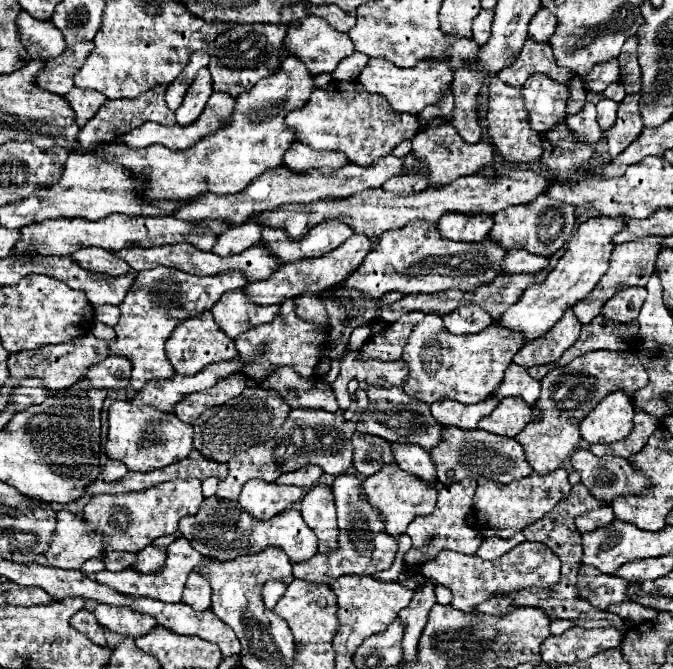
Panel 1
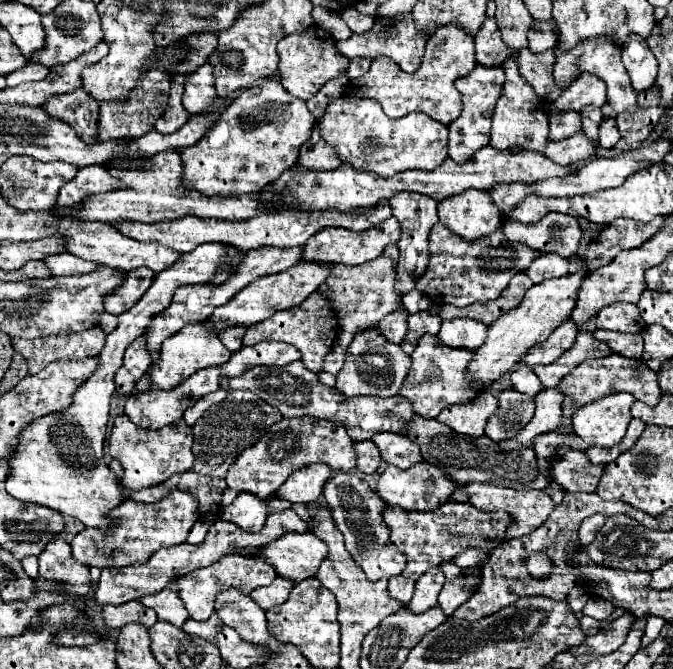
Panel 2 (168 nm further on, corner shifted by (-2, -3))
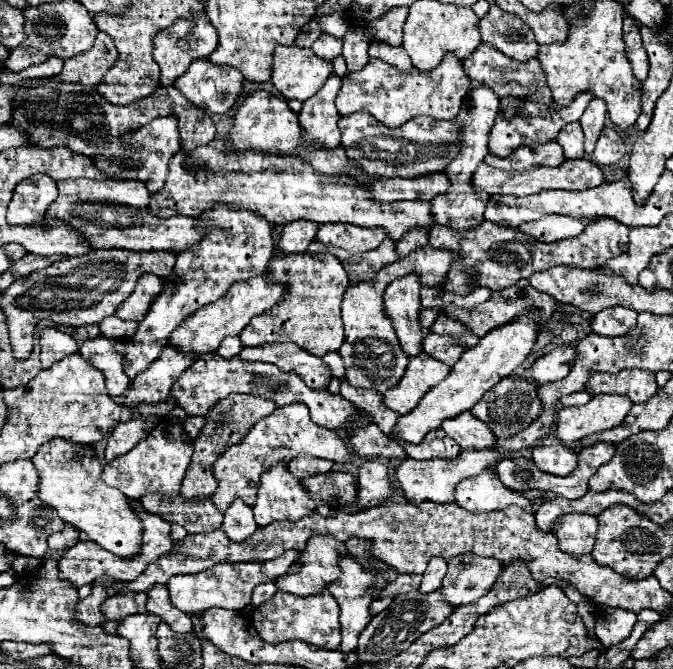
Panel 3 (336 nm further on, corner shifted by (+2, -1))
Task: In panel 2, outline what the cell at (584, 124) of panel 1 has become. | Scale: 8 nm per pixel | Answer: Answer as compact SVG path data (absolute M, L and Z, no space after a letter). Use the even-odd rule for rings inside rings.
M580 131L562 141L548 141L546 157L558 165L572 165L576 161L590 159L596 153L596 149L598 149L598 145L594 145L586 137L586 133Z

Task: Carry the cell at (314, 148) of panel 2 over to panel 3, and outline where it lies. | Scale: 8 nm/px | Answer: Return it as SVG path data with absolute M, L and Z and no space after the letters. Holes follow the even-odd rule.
M332 73L324 87L302 103L302 111L298 113L300 125L306 131L306 137L312 143L318 143L326 149L334 149L340 145L340 129L338 129L338 111L334 99L340 91L342 77Z

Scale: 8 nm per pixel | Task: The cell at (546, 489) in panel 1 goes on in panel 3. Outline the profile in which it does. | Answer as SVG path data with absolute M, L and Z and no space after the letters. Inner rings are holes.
M484 469L480 475L460 481L460 485L454 489L454 499L462 509L472 513L496 511L506 505L532 509L532 501L506 489L492 469Z

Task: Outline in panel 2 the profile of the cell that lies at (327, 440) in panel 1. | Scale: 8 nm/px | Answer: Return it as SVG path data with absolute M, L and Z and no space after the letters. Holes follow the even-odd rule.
M302 417L302 419L282 419L278 425L270 427L266 439L260 439L258 445L248 447L228 469L226 483L228 487L222 493L222 505L230 505L238 493L250 491L258 497L272 497L284 479L294 471L308 467L310 463L326 463L332 471L350 471L356 467L352 439L346 433L342 423L330 423L326 419Z

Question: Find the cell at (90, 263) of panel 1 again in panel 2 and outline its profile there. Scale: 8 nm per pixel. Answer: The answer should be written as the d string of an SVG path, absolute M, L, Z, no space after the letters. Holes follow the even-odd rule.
M72 253L52 255L50 259L44 259L44 261L50 267L52 275L86 275L86 273L94 273L102 267L96 261L84 261Z

